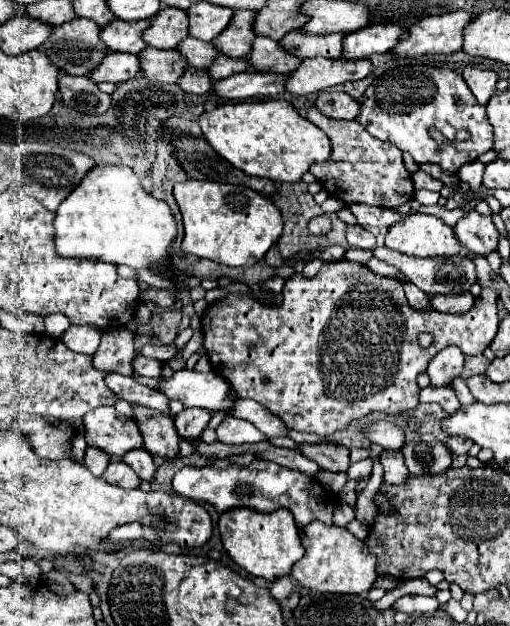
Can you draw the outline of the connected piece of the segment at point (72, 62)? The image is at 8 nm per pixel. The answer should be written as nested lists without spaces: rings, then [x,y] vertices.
[[[75,18],[53,28],[47,44],[41,46],[49,60],[71,76],[87,76],[109,52],[99,38],[101,26],[87,18]]]

